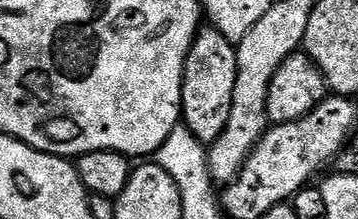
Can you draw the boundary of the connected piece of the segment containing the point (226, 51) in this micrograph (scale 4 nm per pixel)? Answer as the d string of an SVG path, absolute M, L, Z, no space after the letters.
M214 27L204 28L189 47L179 87L179 105L182 124L198 141L214 143L227 126L227 116L231 113L231 93L237 79L235 50L236 46L226 41Z

